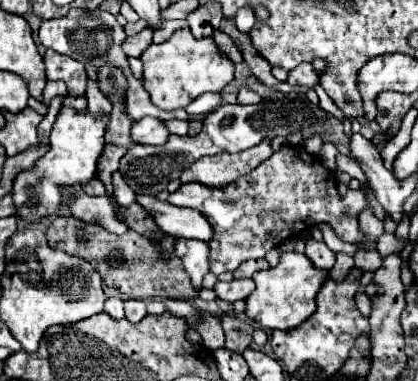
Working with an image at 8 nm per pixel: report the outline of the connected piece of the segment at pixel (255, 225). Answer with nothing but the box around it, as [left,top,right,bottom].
[168,146,362,274]

